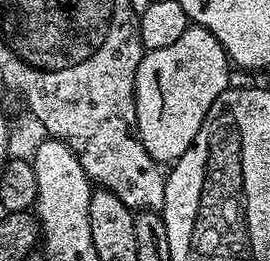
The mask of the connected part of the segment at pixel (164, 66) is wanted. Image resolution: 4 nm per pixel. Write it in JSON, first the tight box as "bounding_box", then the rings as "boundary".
{"bounding_box":[135,23,230,163],"boundary":[[[194,23],[188,24],[185,35],[171,46],[144,52],[135,76],[135,128],[139,142],[154,161],[174,163],[189,151],[217,95],[229,87],[230,68],[218,39]]]}

